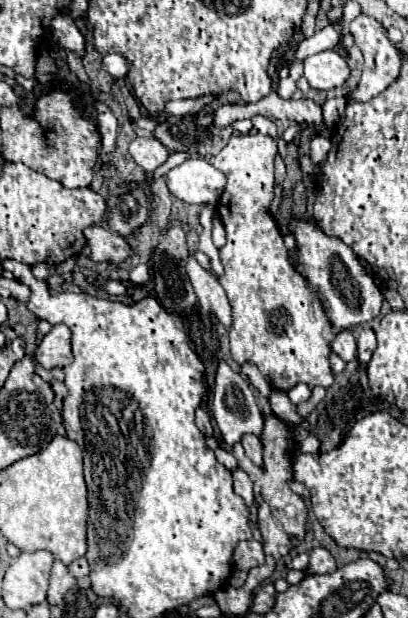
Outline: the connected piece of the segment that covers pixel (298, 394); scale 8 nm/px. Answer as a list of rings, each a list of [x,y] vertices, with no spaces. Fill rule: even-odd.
[[[297,383],[295,387],[291,387],[291,389],[287,391],[287,395],[289,395],[291,403],[293,403],[293,405],[297,405],[297,403],[301,403],[301,401],[307,401],[307,399],[309,399],[311,389],[309,389],[305,383]]]

